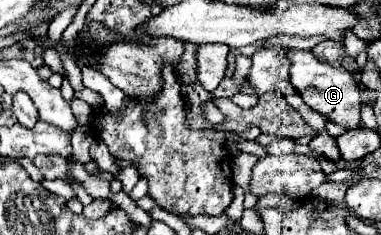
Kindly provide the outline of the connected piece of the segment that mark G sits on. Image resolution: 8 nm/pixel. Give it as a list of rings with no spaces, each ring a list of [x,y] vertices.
[[[291,49],[289,57],[291,57],[291,83],[313,111],[321,113],[323,117],[327,117],[337,125],[343,125],[347,131],[363,127],[361,105],[365,91],[361,91],[361,87],[355,85],[353,73],[349,73],[343,67],[331,67],[327,63],[317,61],[311,51]]]

